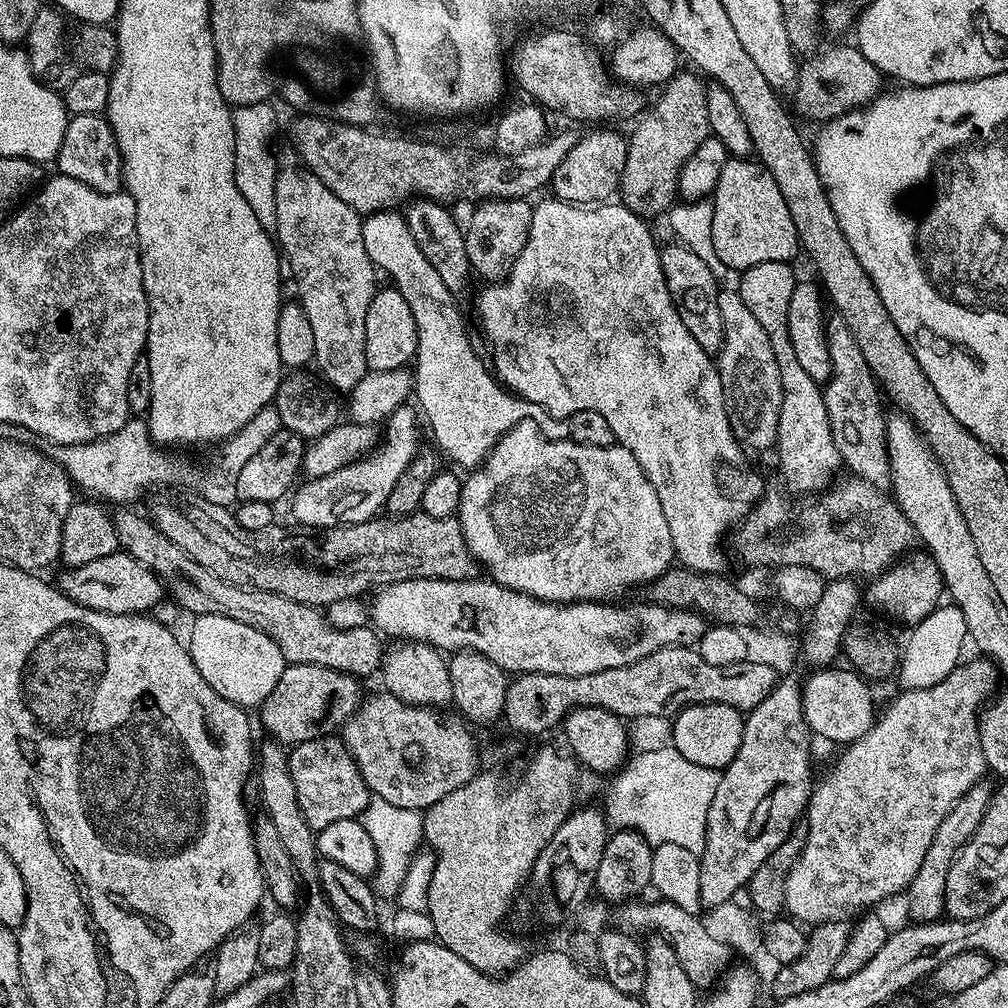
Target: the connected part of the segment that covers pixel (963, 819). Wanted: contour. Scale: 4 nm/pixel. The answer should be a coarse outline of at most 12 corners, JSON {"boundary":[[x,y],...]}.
{"boundary":[[982,778],[942,818],[908,884],[916,922],[945,915],[946,874],[992,801]]}

